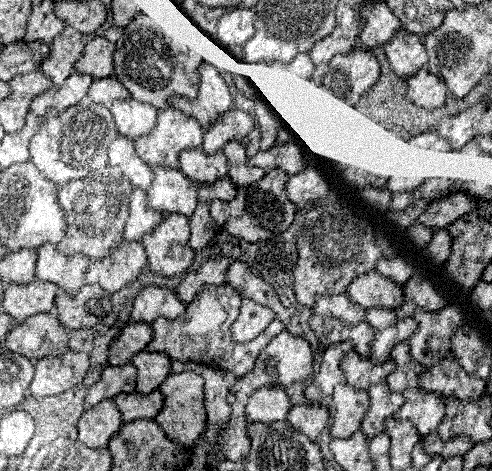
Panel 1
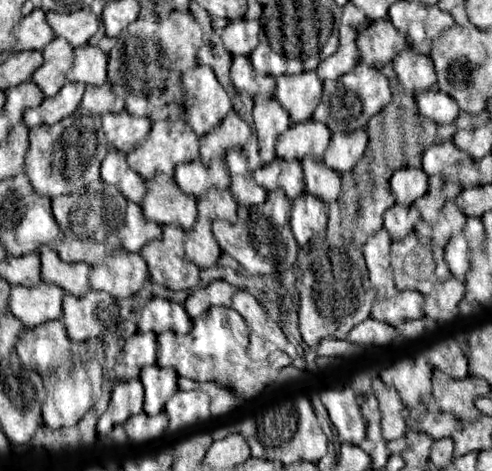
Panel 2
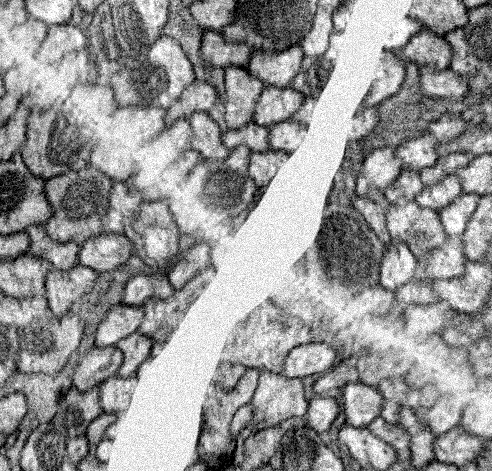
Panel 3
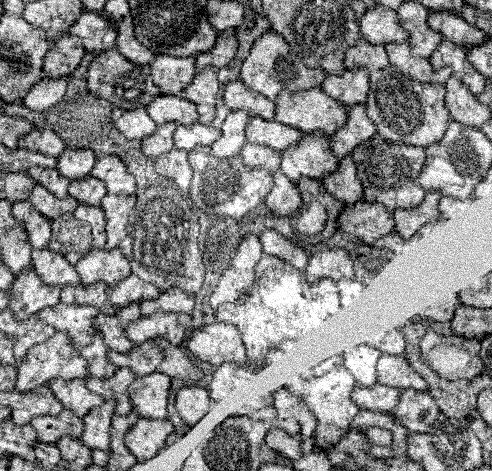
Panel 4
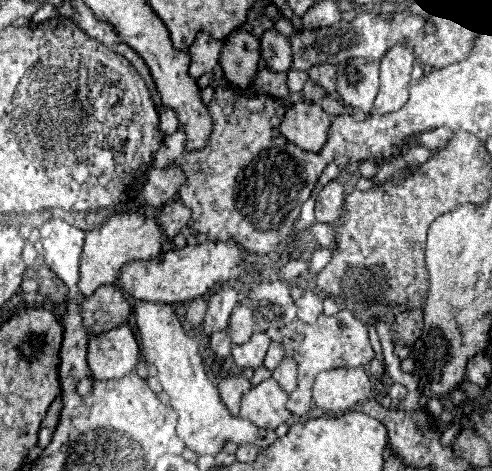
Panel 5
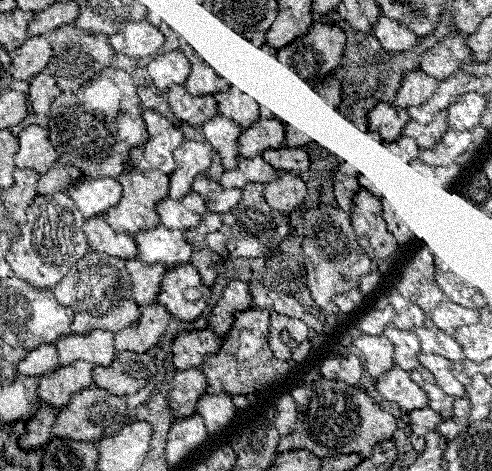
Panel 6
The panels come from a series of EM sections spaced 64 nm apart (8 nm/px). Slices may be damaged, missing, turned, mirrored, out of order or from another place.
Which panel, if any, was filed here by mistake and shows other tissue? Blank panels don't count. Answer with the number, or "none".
5

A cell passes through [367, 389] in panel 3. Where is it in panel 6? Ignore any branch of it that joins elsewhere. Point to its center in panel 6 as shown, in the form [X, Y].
[377, 352]

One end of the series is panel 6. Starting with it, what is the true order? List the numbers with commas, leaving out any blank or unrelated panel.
6, 1, 2, 4, 3

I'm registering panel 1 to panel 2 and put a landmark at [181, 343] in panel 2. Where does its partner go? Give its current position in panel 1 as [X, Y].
[172, 327]

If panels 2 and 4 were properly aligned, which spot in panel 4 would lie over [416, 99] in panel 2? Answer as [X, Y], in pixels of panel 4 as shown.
[64, 88]

